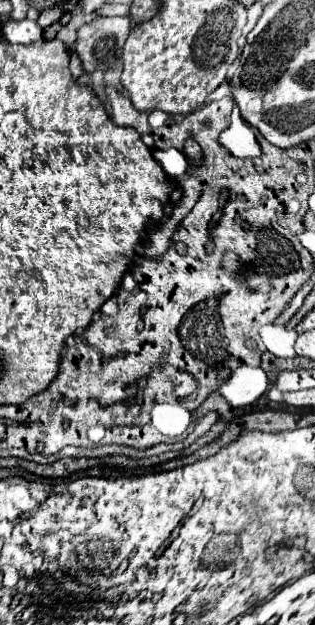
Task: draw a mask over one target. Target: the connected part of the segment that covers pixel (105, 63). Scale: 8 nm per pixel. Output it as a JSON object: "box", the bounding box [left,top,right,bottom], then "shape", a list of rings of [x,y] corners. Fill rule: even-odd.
{"box":[76,17,130,73],"shape":[[[98,17],[78,29],[78,41],[76,41],[76,53],[82,61],[82,67],[86,73],[94,71],[106,71],[114,65],[114,61],[122,55],[124,41],[130,33],[130,17]]]}

